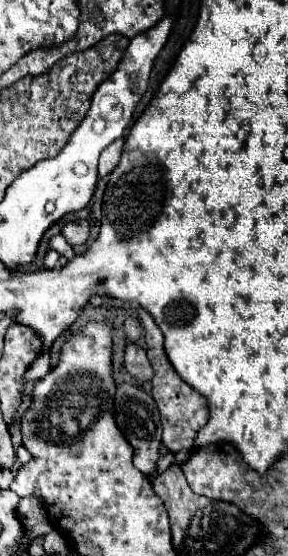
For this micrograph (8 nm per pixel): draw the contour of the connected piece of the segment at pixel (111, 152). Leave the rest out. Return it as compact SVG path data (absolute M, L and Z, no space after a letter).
M123 139L113 141L99 157L99 177L105 177L109 171L113 171L119 163L121 157L121 149L123 149Z

